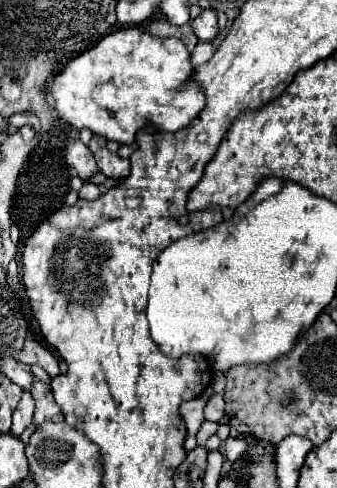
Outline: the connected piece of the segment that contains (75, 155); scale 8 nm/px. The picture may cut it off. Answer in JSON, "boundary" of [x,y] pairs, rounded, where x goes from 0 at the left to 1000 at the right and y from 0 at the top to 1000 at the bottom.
{"boundary":[[[223,287],[217,295],[193,299],[193,328],[217,348],[228,348],[234,365],[246,365],[246,369],[270,365],[270,357],[288,352],[282,324],[276,324],[270,307],[240,287]]]}

